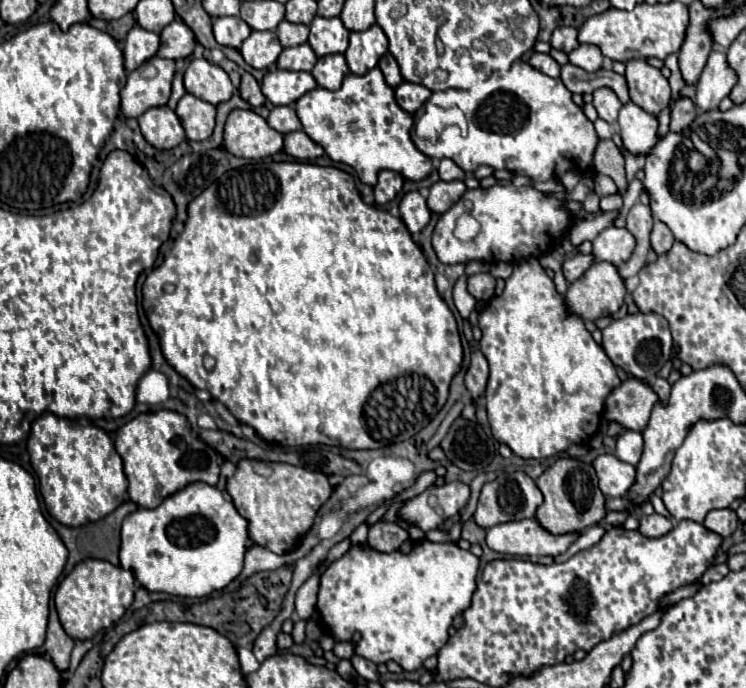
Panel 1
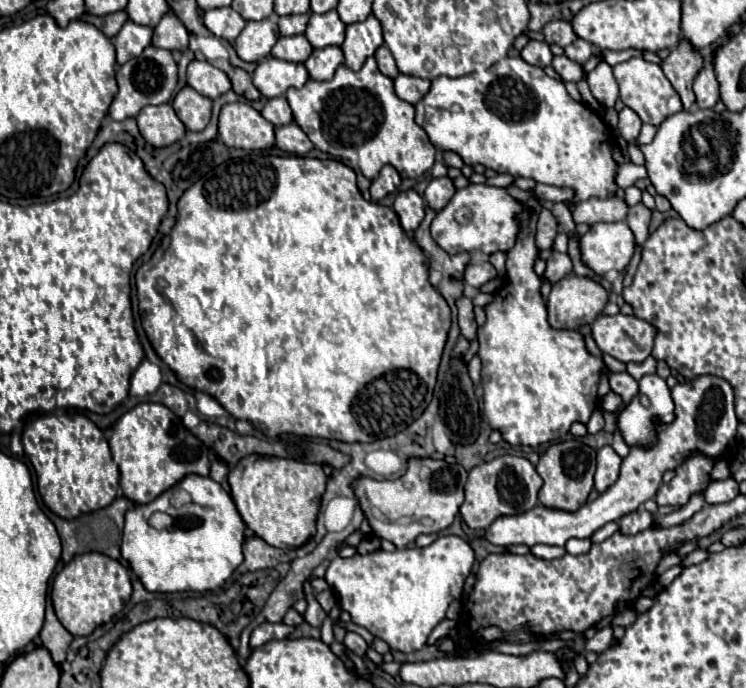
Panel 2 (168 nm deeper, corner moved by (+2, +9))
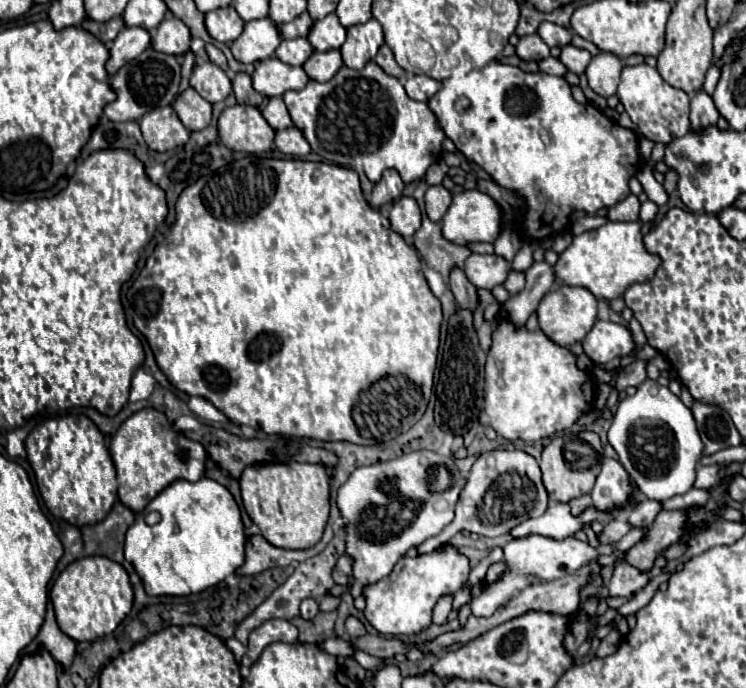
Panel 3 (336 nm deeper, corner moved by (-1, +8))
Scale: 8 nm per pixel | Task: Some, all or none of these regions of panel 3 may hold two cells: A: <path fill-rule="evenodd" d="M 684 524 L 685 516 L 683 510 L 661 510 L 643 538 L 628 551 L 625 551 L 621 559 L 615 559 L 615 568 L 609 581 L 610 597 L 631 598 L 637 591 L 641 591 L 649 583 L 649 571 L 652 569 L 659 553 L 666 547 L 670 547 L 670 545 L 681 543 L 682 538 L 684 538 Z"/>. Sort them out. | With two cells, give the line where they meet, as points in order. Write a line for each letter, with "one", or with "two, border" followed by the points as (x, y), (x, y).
A: two, border (615, 566), (619, 562), (628, 562), (648, 572)

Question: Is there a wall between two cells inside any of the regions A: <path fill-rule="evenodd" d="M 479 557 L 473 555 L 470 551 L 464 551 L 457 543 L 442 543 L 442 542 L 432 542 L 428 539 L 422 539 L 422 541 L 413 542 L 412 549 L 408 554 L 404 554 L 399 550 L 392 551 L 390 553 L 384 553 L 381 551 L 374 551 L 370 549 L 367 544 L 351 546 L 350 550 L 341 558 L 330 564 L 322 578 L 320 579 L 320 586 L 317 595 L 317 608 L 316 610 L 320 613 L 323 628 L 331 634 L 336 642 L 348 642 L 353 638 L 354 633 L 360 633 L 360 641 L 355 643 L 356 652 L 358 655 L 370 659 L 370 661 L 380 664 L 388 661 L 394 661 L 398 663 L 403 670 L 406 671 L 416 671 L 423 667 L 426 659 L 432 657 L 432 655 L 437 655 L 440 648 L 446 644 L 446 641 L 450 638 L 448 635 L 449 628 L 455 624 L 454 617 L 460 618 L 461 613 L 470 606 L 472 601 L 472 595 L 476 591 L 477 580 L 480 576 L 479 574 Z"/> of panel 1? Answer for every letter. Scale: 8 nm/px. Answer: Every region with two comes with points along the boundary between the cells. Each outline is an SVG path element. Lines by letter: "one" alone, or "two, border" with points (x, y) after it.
A: one

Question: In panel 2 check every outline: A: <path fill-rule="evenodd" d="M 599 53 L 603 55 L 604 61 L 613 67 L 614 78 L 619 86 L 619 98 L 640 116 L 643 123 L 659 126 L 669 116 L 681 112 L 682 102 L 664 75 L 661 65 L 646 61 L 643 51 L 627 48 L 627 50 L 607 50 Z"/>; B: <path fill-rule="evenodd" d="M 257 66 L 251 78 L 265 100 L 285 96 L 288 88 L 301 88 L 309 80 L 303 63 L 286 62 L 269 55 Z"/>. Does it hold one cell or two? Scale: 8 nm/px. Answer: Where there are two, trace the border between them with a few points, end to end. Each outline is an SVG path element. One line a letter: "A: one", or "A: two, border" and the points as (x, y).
A: two, border (642, 57), (630, 57), (620, 61), (613, 67)
B: one

